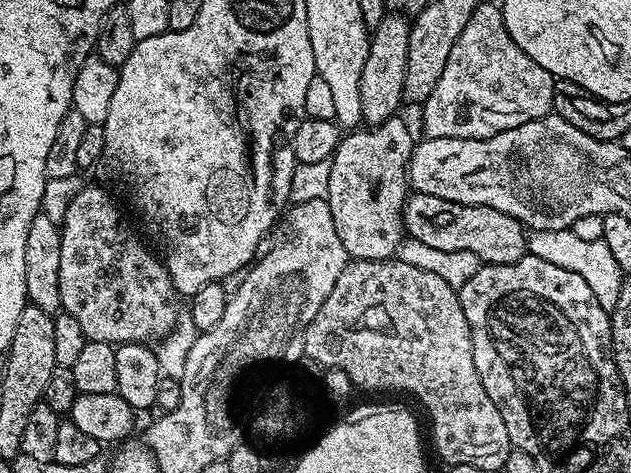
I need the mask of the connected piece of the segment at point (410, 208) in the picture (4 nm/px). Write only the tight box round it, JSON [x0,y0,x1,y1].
[401,192,527,264]

